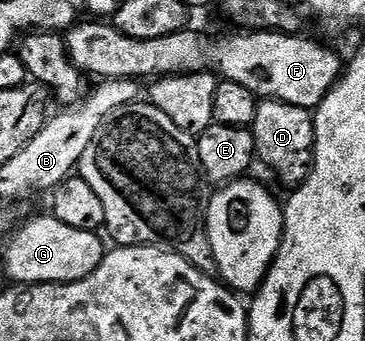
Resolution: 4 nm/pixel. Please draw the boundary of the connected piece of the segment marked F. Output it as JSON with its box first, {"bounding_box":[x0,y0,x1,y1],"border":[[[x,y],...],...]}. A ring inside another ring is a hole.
{"bounding_box":[66,20,342,111],"border":[[[84,20],[77,21],[76,25],[66,34],[66,45],[68,47],[68,58],[70,61],[80,69],[85,75],[91,76],[93,74],[96,80],[107,80],[110,78],[130,78],[133,80],[155,80],[157,78],[167,78],[174,74],[214,74],[219,76],[223,81],[233,82],[234,84],[243,84],[245,88],[250,88],[250,92],[254,92],[256,97],[261,100],[271,100],[273,102],[285,102],[286,104],[294,104],[298,108],[306,108],[310,111],[315,111],[316,107],[320,105],[320,101],[332,91],[337,80],[342,73],[342,62],[340,66],[340,58],[328,46],[323,46],[320,42],[311,42],[310,39],[304,38],[300,34],[278,34],[274,30],[257,30],[255,32],[238,32],[234,38],[207,38],[204,34],[199,34],[193,28],[185,28],[174,32],[170,36],[158,36],[158,40],[138,40],[134,36],[126,36],[122,31],[117,30],[115,25],[106,23],[104,20],[92,20],[96,22],[84,22]]]}

